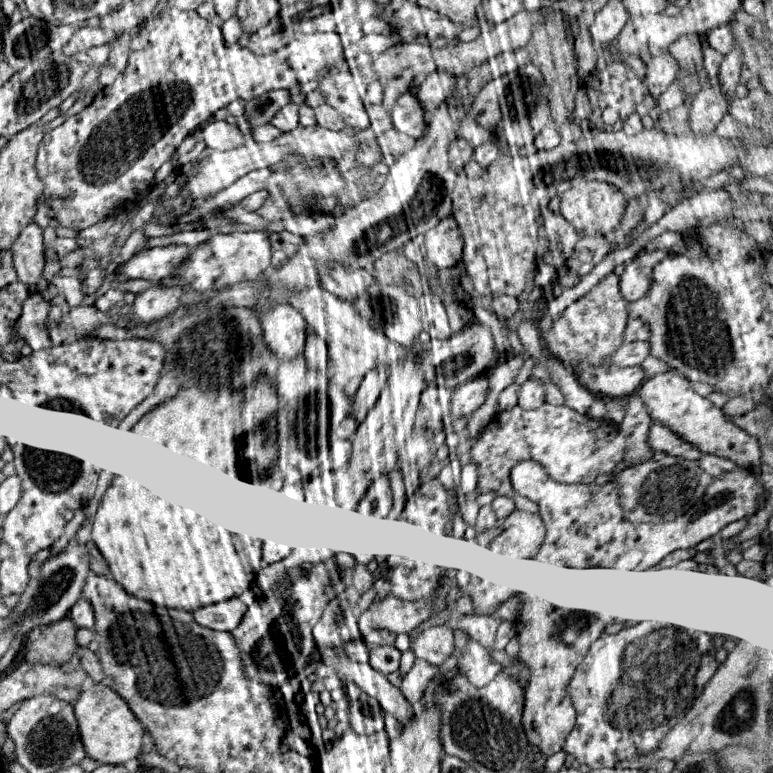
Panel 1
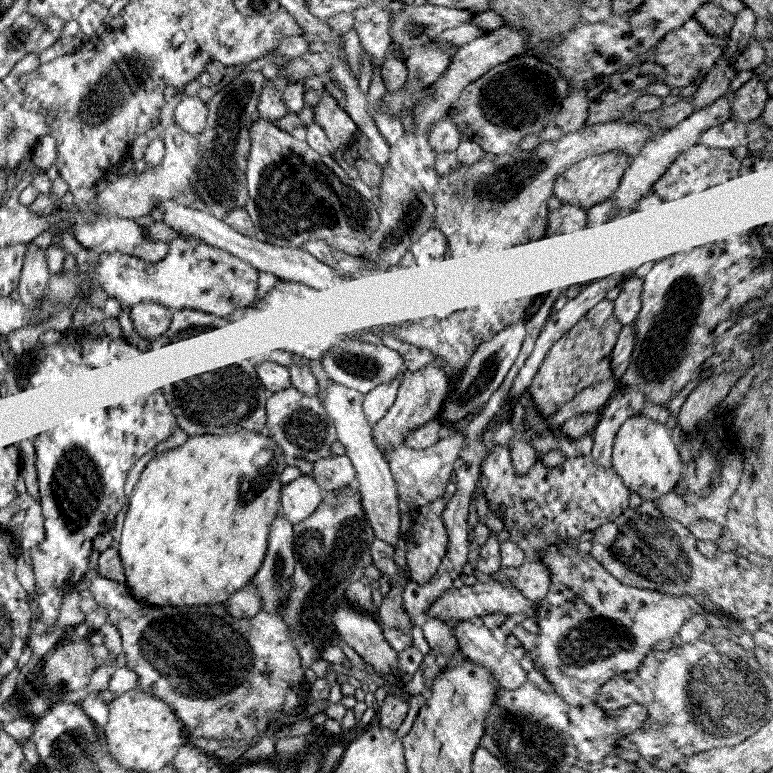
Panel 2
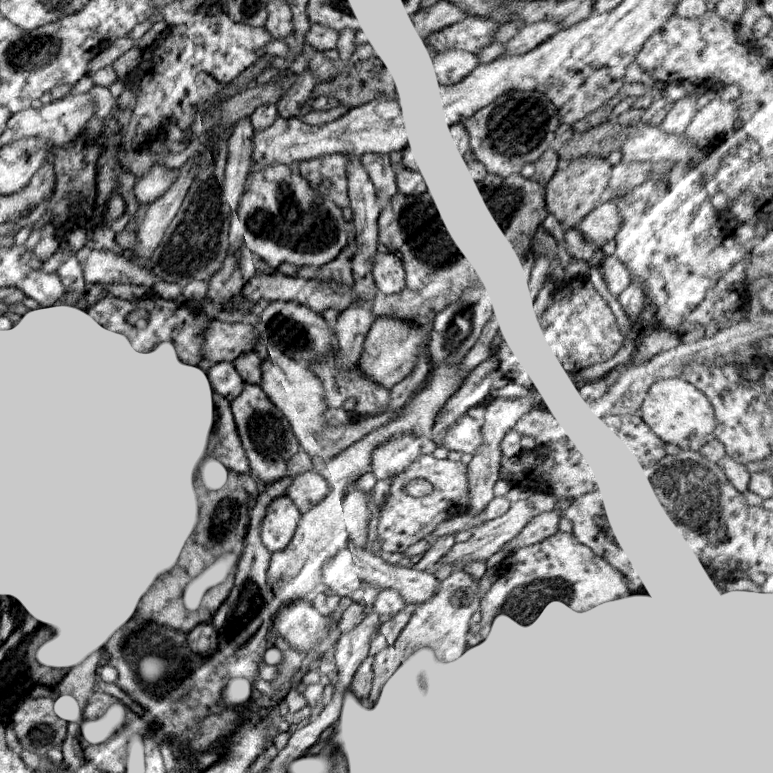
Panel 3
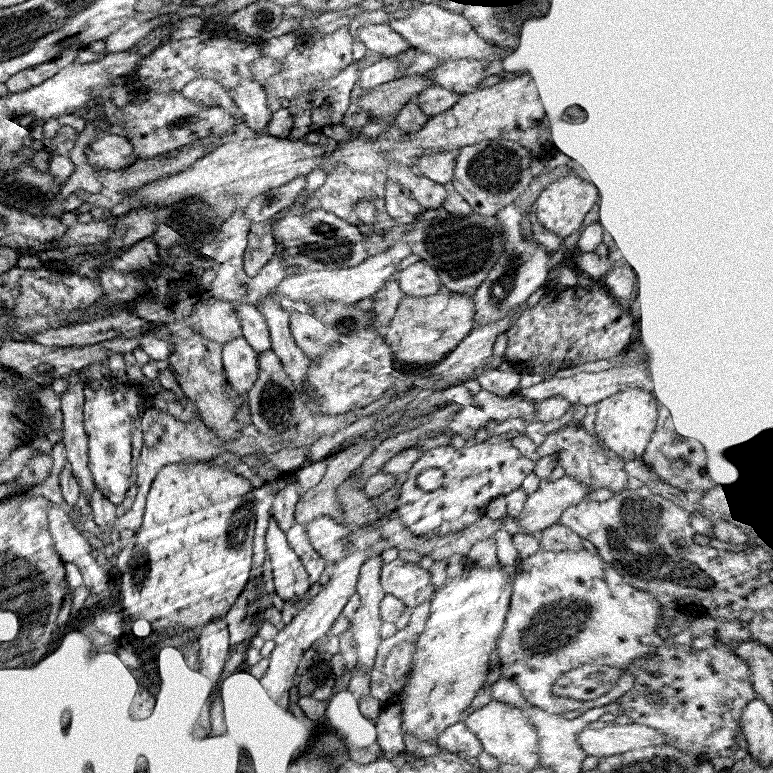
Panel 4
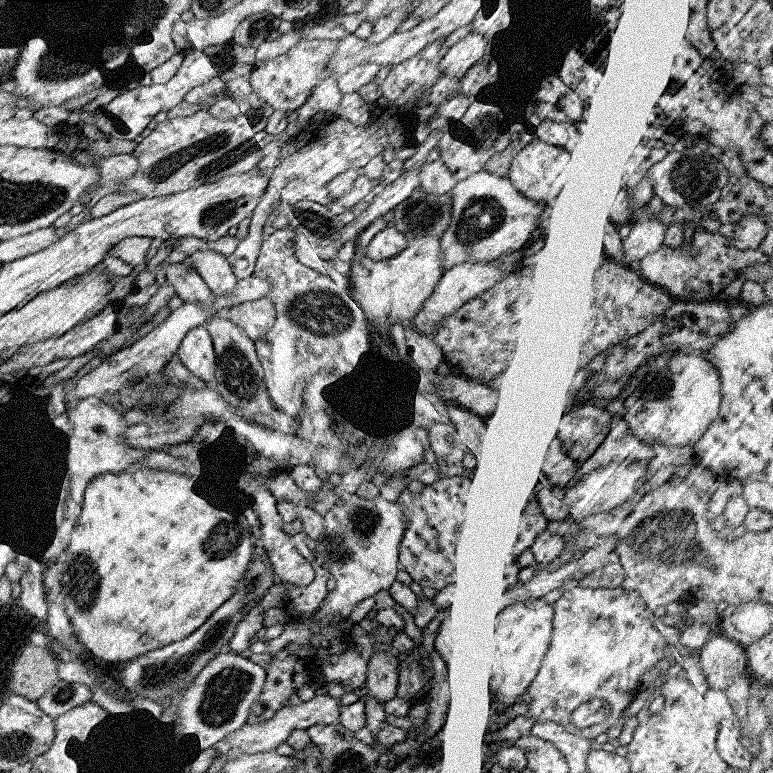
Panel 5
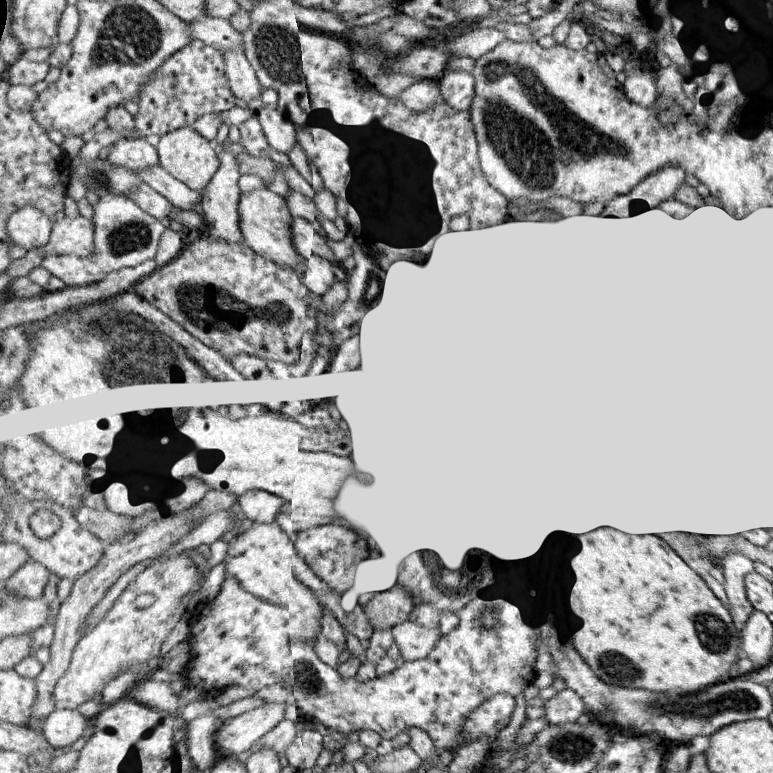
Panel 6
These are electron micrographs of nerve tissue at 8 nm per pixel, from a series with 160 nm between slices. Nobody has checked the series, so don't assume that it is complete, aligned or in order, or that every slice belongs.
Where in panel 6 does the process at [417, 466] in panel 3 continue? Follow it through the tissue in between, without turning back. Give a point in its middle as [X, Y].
[335, 553]

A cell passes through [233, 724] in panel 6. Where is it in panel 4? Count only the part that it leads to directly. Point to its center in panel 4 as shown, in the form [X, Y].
[618, 737]

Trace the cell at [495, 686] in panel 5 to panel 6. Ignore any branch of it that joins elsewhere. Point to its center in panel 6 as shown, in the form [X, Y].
[267, 564]

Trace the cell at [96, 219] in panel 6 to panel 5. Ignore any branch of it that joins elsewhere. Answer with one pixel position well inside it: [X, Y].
[647, 237]

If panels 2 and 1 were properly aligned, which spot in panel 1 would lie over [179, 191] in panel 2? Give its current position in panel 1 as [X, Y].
[191, 204]

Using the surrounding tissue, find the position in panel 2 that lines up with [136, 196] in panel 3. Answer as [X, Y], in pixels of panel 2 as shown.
[145, 128]

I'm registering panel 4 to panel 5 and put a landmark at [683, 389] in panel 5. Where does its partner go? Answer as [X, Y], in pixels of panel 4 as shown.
[629, 405]

